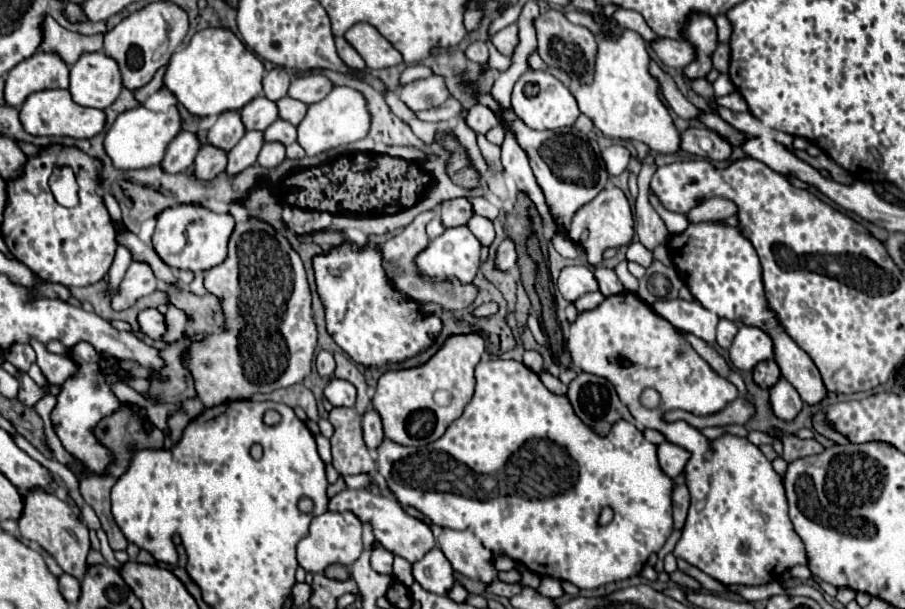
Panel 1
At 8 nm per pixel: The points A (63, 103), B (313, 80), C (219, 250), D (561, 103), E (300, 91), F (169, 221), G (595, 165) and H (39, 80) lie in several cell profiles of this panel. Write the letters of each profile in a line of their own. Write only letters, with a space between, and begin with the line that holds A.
A
B E
C F
D
G
H

